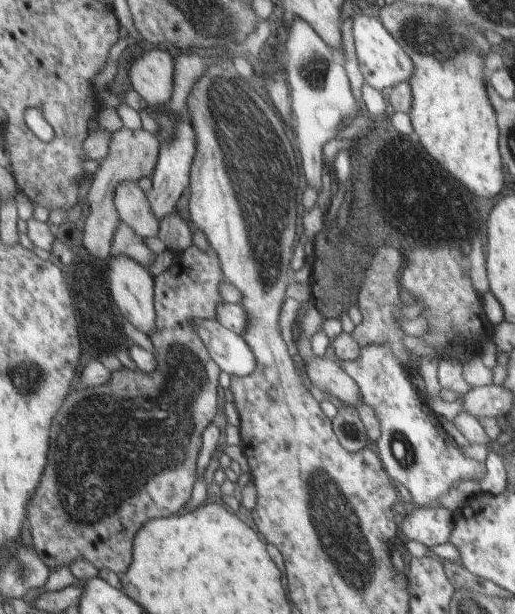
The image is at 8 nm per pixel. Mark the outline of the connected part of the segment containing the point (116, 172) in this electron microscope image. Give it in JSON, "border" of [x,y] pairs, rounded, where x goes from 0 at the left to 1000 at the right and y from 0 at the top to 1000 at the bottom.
{"border":[[[233,207],[219,218],[214,218],[208,251],[190,267],[190,275],[183,280],[179,295],[171,303],[167,319],[167,336],[171,347],[159,371],[159,401],[165,409],[181,417],[181,422],[206,427],[212,419],[219,378],[233,362],[219,336],[219,309],[223,300],[231,296],[262,296],[270,290],[291,288],[299,279],[309,239],[301,228],[301,220],[280,210],[247,212]]]}

